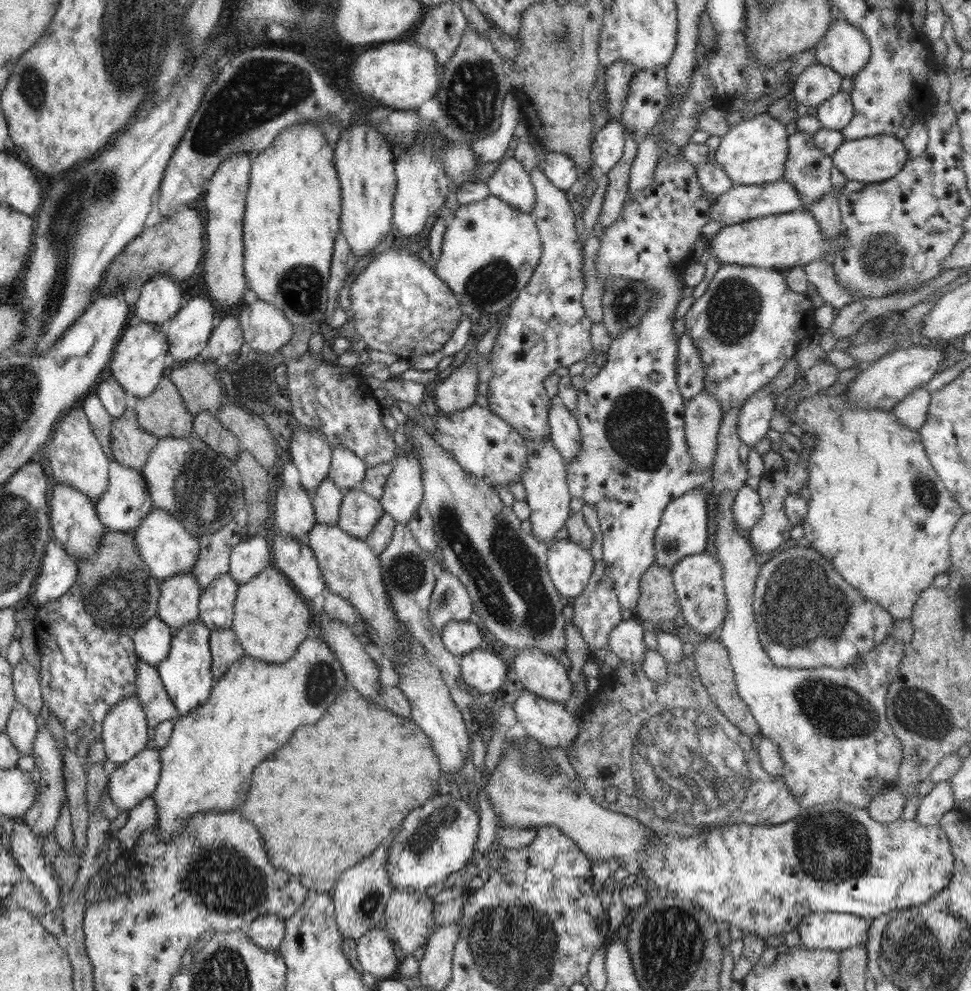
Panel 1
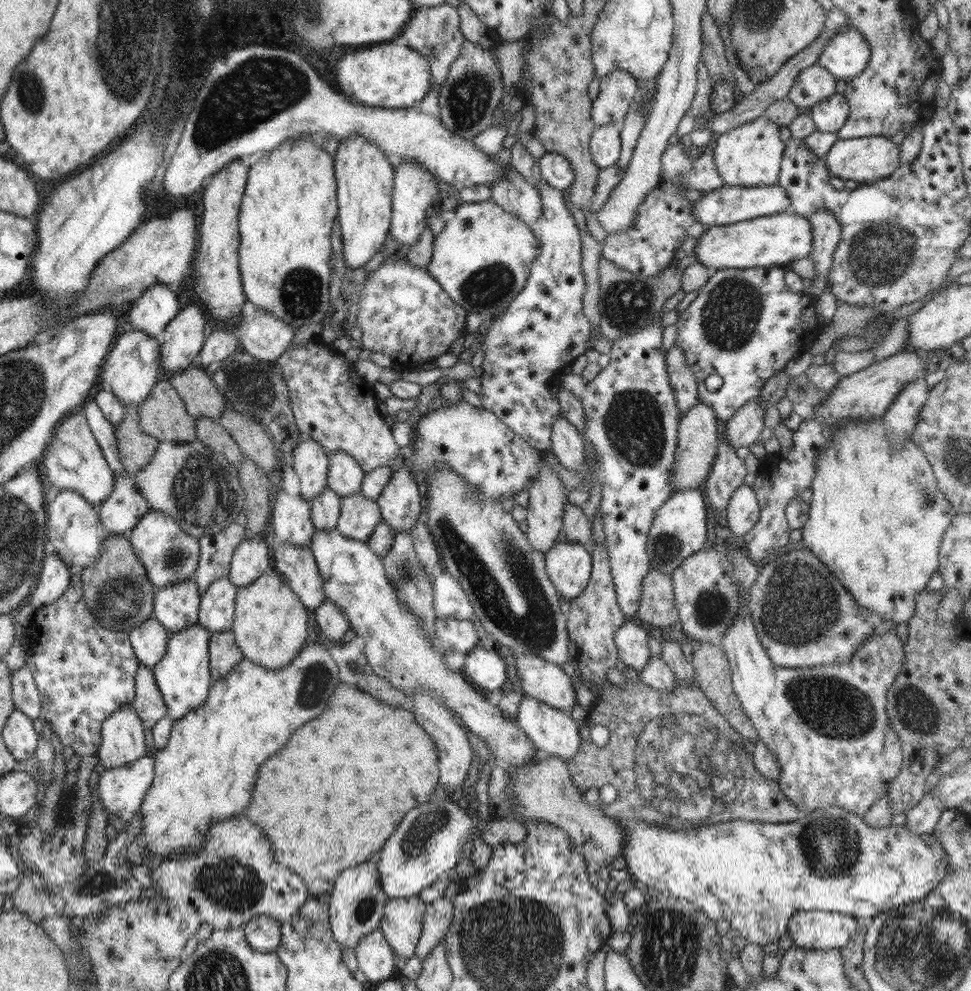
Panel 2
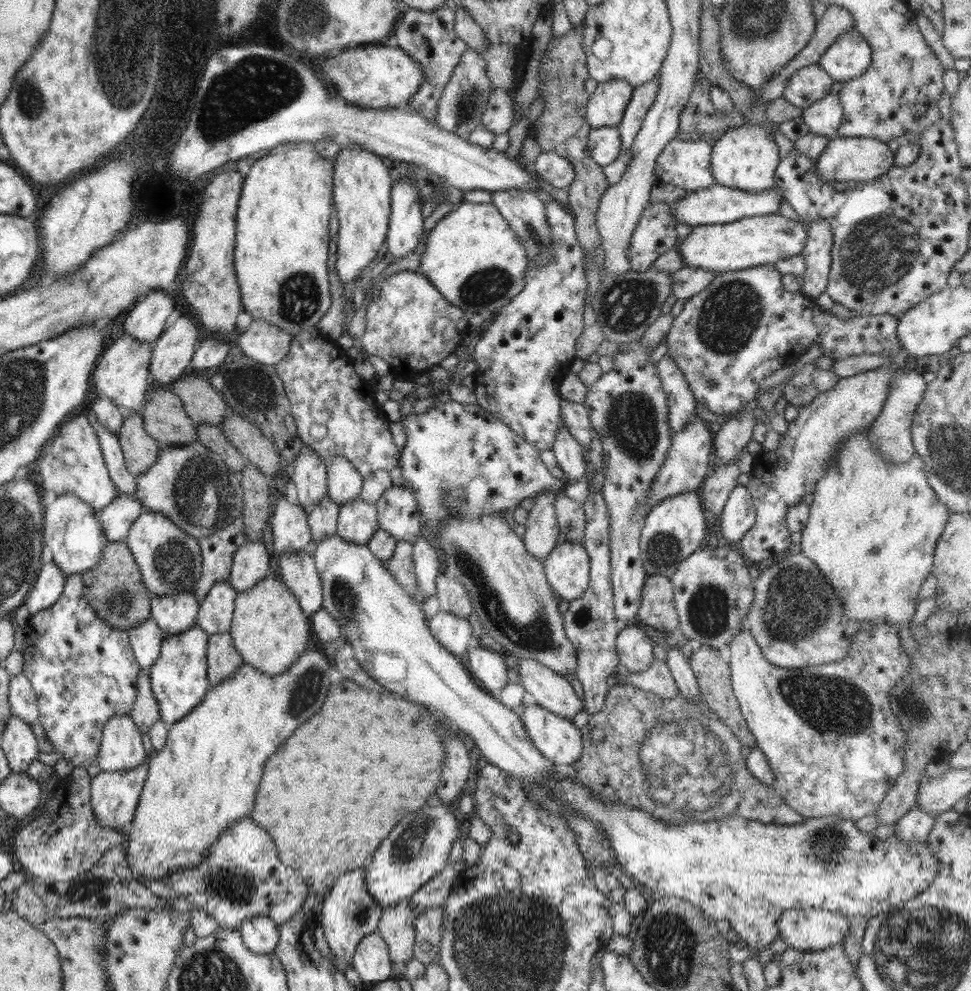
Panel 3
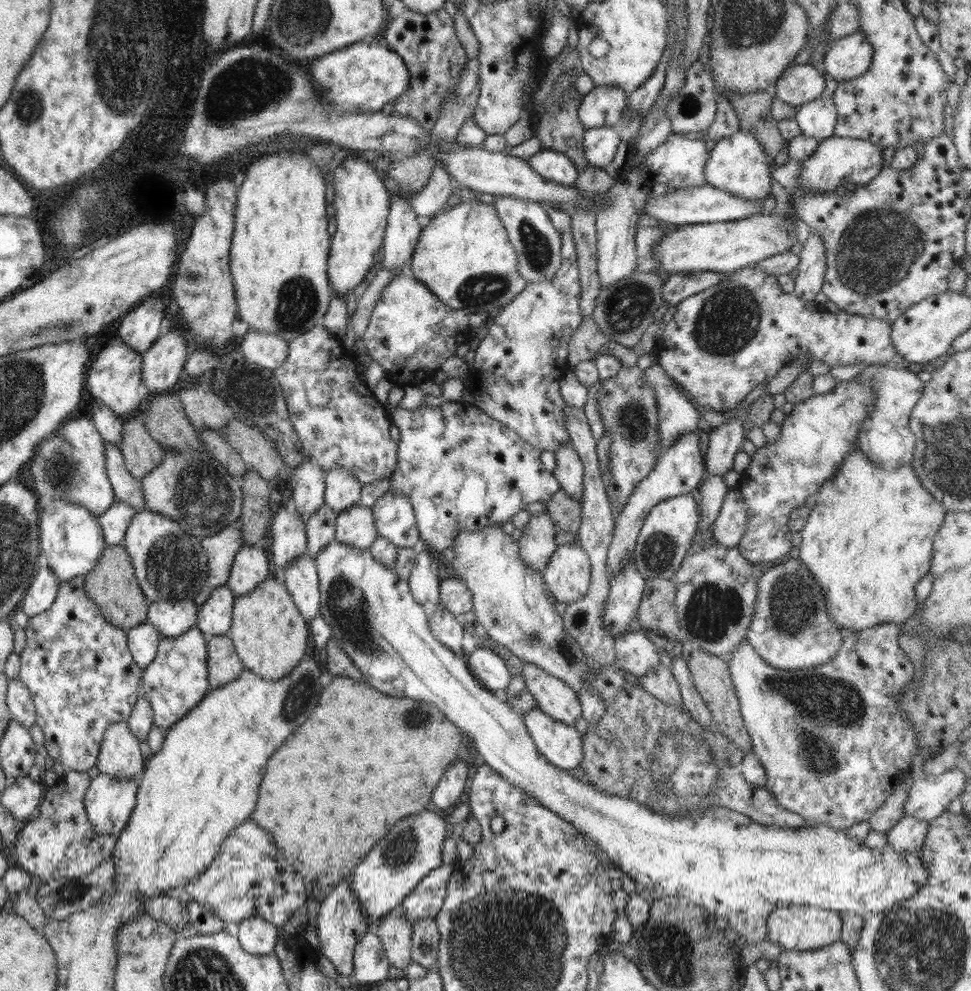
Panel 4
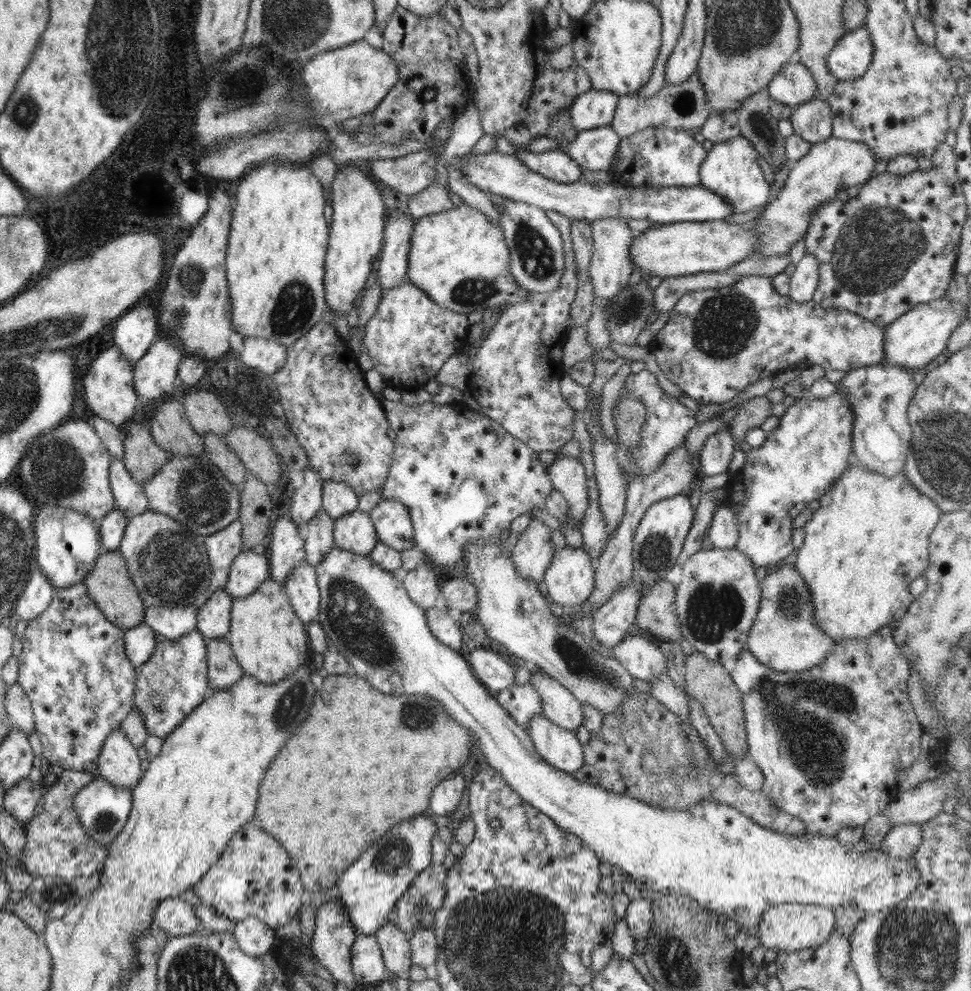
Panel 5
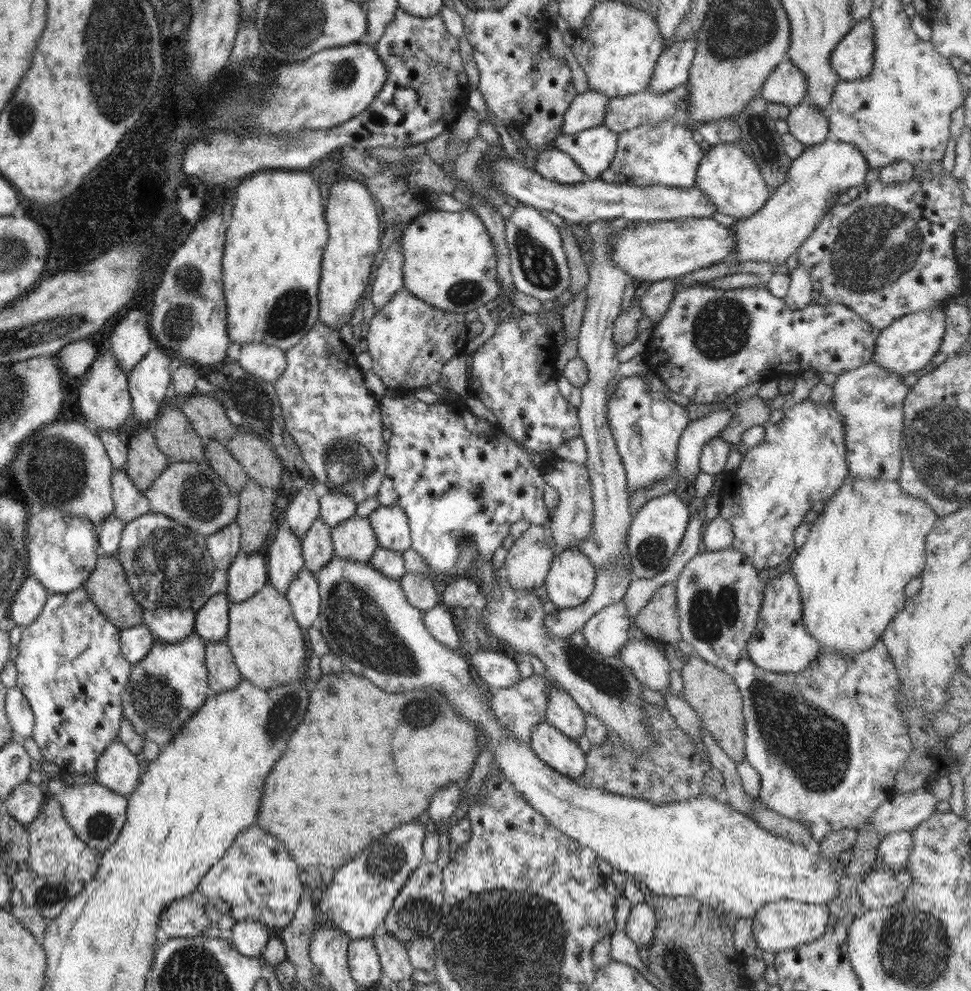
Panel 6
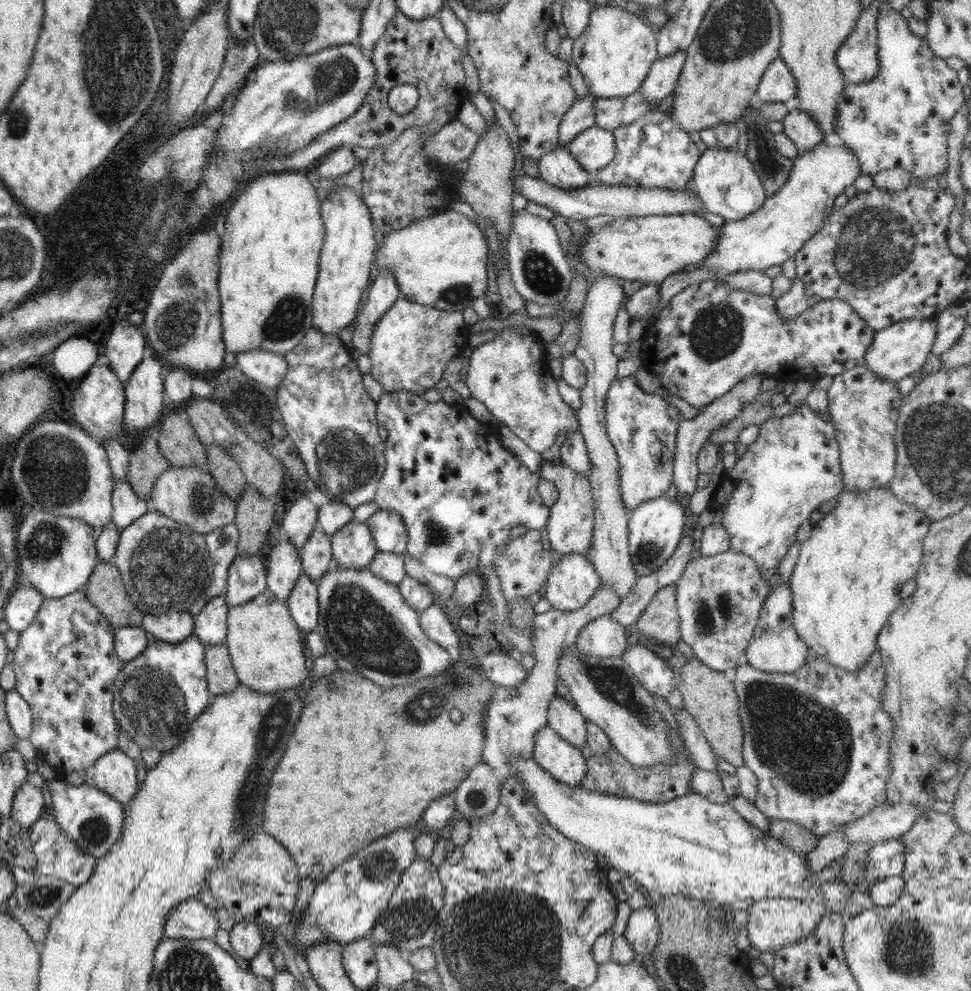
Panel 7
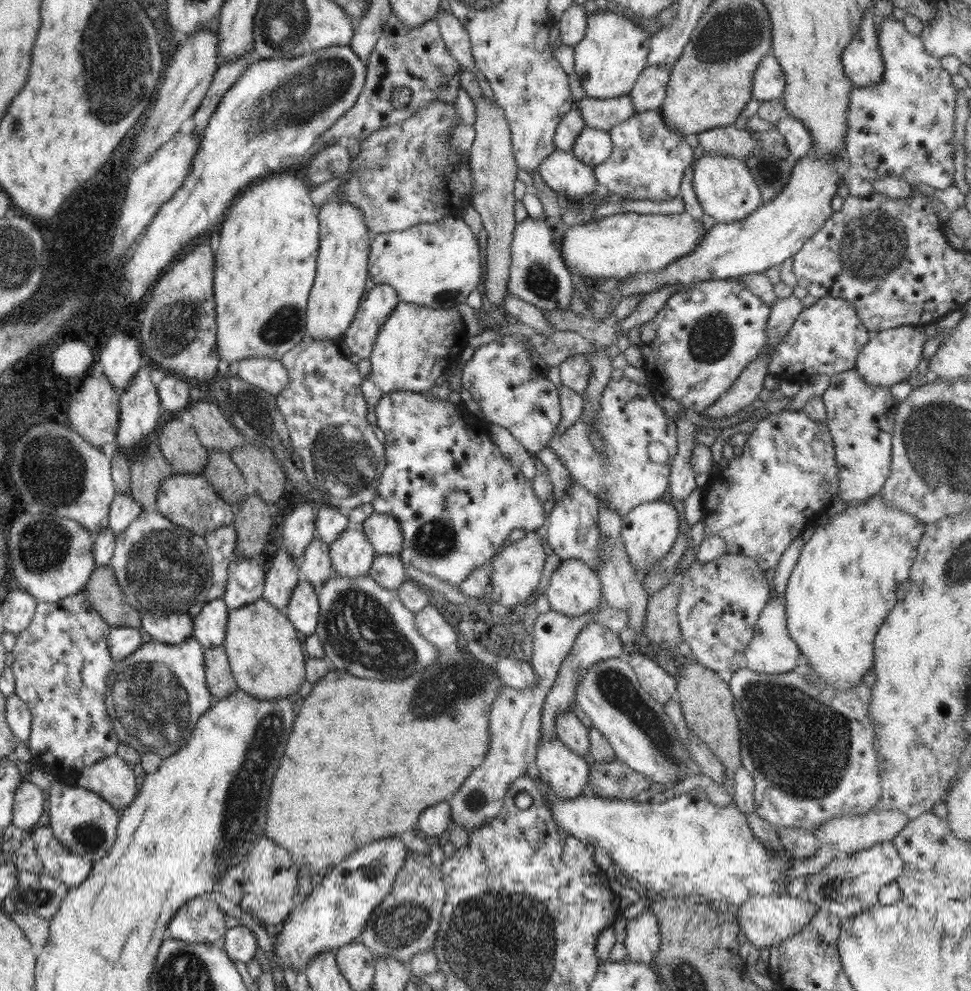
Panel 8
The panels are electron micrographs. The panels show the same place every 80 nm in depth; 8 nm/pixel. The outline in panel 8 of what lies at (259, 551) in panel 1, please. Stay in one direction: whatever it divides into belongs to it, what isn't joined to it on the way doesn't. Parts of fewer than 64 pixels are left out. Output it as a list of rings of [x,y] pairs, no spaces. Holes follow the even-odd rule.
[[[238,558],[229,564],[223,600],[228,609],[238,609],[263,597],[265,574],[256,558]]]

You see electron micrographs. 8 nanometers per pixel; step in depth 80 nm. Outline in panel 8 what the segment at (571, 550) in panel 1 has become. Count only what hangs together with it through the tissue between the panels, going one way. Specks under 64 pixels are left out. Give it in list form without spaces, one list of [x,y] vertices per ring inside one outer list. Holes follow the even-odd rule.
[[[578,558],[561,561],[545,591],[551,610],[580,617],[598,609],[603,595],[598,573]]]

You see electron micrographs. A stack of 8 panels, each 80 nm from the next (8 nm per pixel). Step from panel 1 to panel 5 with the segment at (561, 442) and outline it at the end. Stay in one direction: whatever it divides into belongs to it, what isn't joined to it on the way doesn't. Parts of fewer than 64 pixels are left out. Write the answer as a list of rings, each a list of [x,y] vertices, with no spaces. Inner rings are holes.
[[[558,453],[554,463],[546,469],[553,487],[568,503],[569,518],[573,518],[580,527],[589,505],[585,466],[577,458]]]

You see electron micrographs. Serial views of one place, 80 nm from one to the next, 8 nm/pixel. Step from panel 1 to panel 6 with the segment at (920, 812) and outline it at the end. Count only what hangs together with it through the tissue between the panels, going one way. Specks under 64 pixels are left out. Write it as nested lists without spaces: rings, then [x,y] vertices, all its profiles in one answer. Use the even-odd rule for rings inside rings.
[[[911,830],[890,833],[880,841],[876,864],[878,867],[891,868],[891,870],[907,867],[907,860],[912,847]]]

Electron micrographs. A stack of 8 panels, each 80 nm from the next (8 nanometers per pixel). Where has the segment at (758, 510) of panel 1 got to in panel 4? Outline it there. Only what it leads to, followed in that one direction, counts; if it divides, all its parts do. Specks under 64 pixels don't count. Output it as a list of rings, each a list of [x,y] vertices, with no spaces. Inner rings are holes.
[[[730,488],[710,528],[716,544],[736,548],[747,527],[747,506],[737,488]]]

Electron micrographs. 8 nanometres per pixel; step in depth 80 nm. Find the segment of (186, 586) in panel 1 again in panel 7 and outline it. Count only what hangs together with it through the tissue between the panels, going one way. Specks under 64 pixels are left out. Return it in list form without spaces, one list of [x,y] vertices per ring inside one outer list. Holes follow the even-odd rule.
[[[187,612],[143,614],[142,628],[164,643],[177,644],[193,634],[194,618]]]

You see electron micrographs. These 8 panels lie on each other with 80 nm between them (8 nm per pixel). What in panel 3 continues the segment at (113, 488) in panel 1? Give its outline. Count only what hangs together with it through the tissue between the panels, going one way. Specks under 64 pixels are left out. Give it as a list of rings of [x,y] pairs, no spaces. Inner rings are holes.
[[[116,490],[112,502],[97,512],[97,518],[110,543],[124,542],[129,528],[143,510],[143,504],[134,494],[123,494]]]

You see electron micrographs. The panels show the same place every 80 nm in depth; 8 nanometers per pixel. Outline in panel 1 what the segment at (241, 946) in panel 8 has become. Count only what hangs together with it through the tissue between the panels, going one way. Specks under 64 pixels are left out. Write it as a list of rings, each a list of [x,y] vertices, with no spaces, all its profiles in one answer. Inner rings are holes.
[[[262,915],[254,919],[245,929],[247,935],[260,948],[276,951],[282,944],[286,930],[285,919],[274,915]]]

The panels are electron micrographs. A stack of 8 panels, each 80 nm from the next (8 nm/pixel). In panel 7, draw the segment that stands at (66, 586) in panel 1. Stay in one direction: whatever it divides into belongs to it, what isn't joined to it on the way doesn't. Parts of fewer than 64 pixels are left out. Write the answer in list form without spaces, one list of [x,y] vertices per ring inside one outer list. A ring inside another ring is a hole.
[[[24,583],[11,592],[12,600],[6,604],[4,616],[12,630],[22,631],[33,624],[44,597],[34,586]]]

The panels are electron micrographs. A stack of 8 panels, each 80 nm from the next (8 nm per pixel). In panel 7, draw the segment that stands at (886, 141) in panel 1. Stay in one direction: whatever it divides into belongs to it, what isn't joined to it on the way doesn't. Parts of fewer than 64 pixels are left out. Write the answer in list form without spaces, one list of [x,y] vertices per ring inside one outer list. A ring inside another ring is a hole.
[[[817,145],[813,150],[801,153],[793,162],[788,181],[777,193],[767,197],[758,211],[737,221],[726,221],[719,226],[720,236],[716,250],[701,263],[688,266],[686,271],[695,268],[709,268],[738,272],[742,270],[763,270],[781,265],[794,257],[802,246],[814,237],[823,227],[825,218],[834,208],[834,200],[844,193],[846,186],[854,185],[860,177],[860,165],[854,152],[846,146]]]

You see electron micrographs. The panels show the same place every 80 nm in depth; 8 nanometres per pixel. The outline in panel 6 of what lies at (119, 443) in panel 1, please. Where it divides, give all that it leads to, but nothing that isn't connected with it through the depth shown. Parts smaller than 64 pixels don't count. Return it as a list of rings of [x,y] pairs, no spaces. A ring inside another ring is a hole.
[[[142,428],[134,432],[127,444],[128,460],[124,470],[134,486],[144,493],[170,462],[157,447],[154,435]]]

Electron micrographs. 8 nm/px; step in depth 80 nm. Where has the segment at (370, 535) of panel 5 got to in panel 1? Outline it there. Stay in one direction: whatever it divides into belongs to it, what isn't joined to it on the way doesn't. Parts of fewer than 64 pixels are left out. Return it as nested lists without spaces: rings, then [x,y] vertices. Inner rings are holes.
[[[360,487],[344,493],[337,526],[350,536],[365,539],[383,515],[379,500],[366,494]]]

